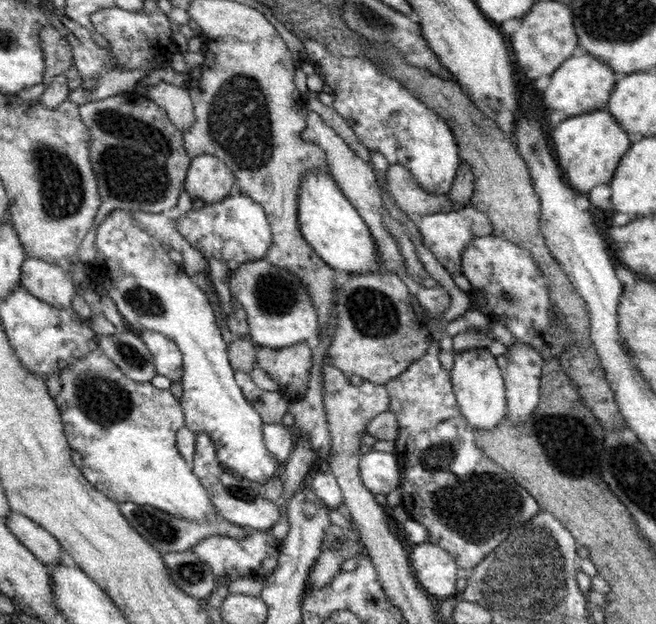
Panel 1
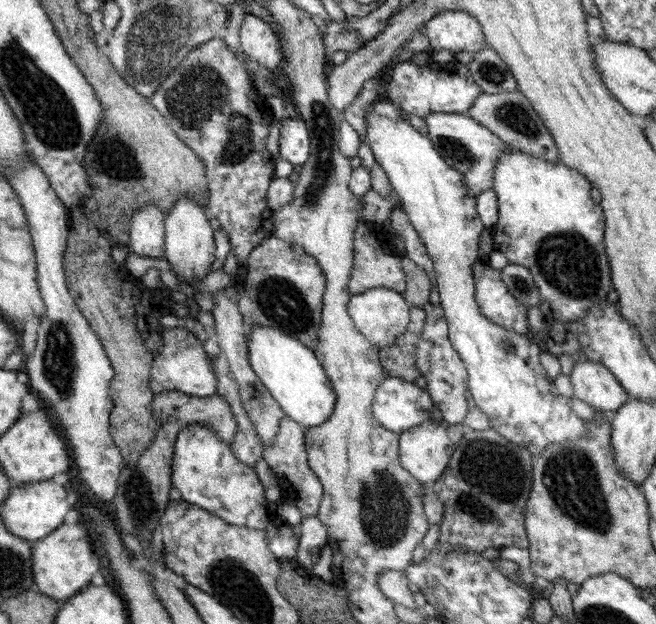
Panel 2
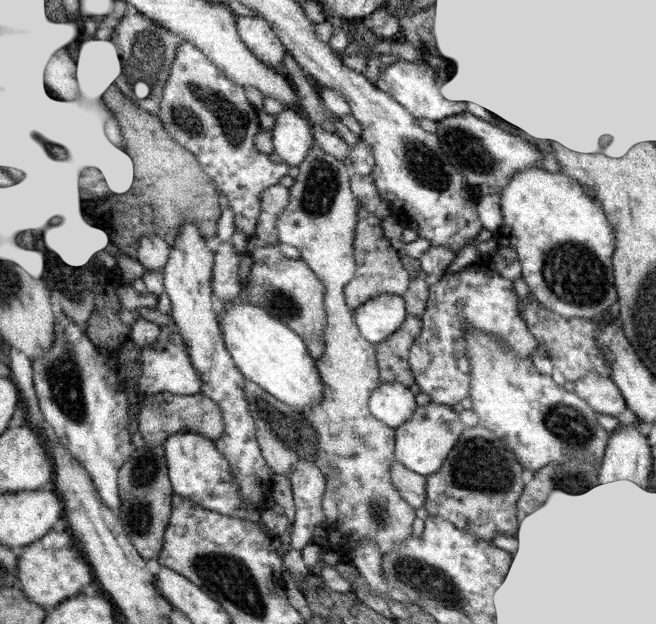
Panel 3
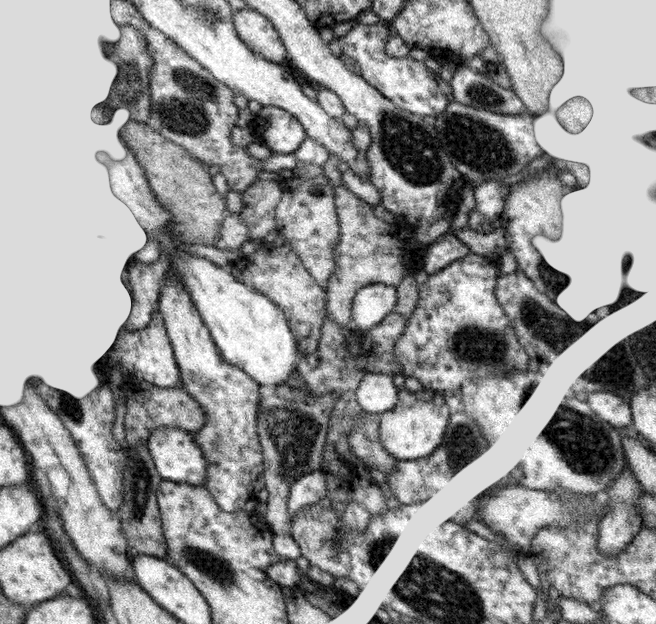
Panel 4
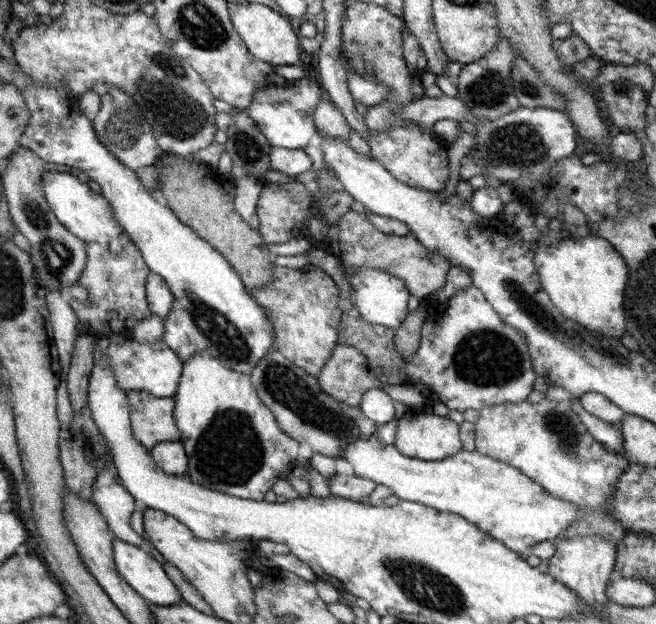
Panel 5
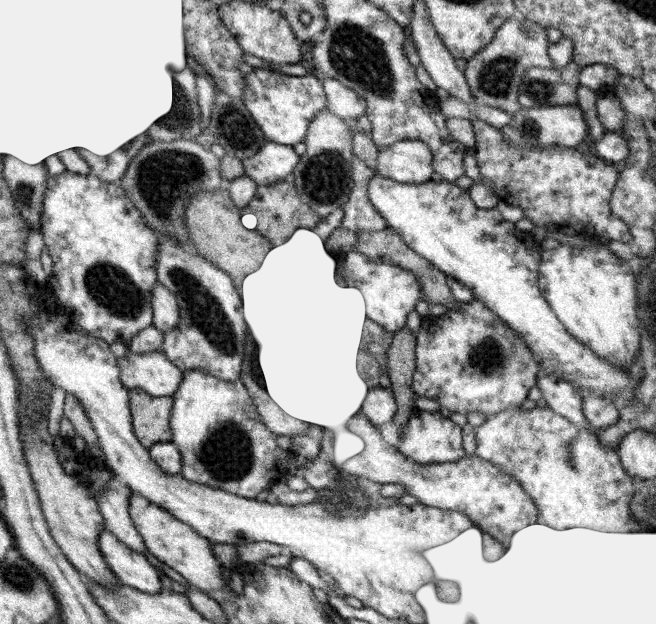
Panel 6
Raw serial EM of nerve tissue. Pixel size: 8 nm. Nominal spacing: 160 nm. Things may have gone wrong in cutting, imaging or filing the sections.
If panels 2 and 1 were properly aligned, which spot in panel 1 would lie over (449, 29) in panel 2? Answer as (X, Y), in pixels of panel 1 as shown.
(247, 609)

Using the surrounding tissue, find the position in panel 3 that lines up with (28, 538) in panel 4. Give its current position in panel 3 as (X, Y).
(35, 546)

